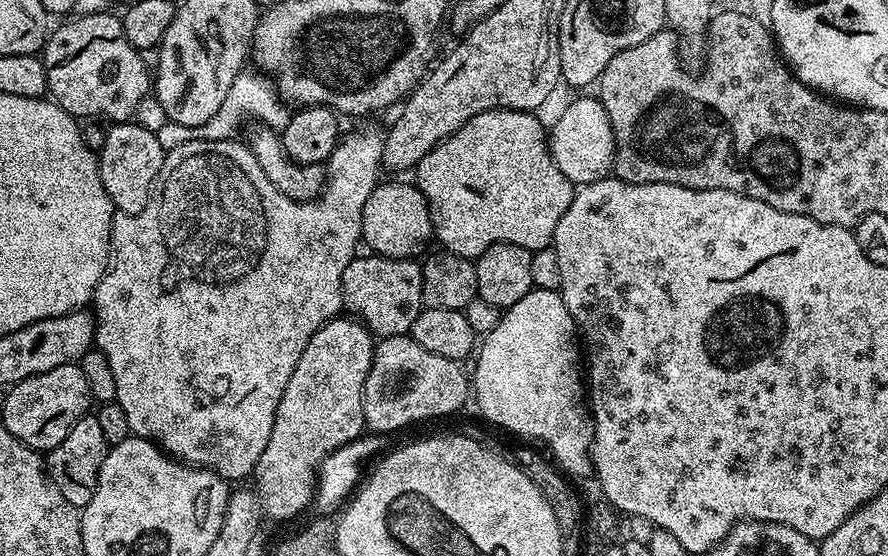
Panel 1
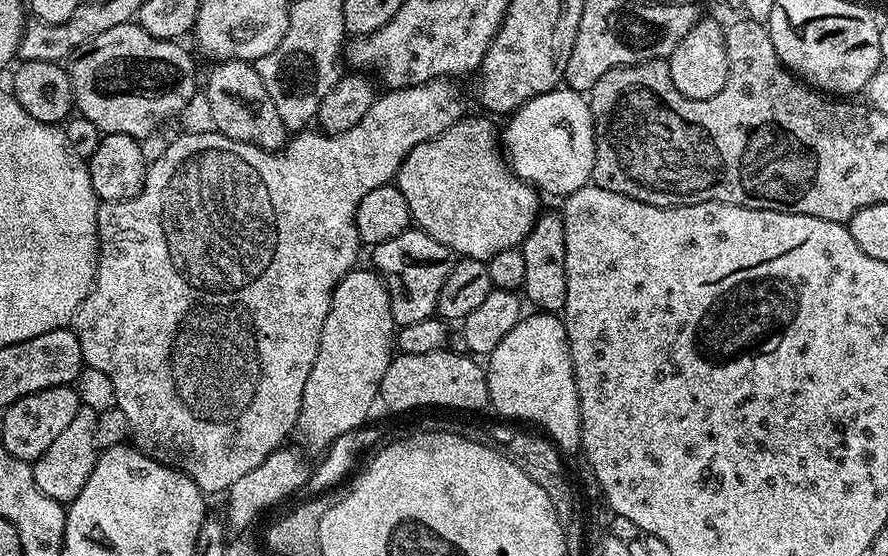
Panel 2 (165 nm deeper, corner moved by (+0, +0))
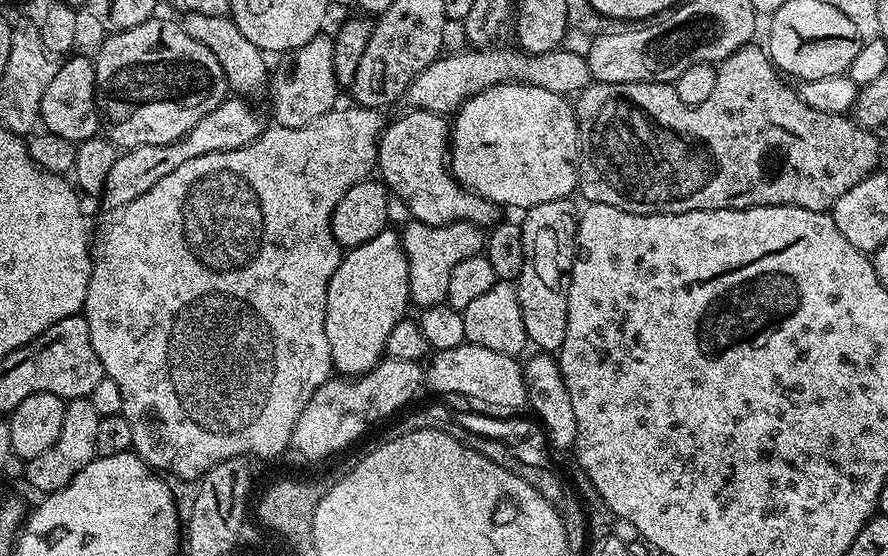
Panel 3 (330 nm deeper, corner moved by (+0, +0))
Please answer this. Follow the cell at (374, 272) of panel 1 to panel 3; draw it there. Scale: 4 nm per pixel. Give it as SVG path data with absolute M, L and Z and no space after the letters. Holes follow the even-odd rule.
M417 220L408 222L400 232L408 263L408 295L417 309L423 310L447 301L450 290L450 273L462 258L481 255L486 248L486 236L477 225L459 220L453 224L430 226Z

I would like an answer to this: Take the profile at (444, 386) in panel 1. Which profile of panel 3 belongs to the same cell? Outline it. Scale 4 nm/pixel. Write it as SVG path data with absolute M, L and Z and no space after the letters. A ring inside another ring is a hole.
M467 342L454 350L436 352L427 361L426 384L436 392L445 392L448 396L469 396L470 399L481 400L492 408L520 408L528 404L521 361L514 356L486 350L486 346Z

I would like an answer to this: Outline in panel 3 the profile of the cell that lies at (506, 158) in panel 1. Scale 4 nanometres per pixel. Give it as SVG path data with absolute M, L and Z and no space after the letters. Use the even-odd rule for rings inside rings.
M412 108L389 123L376 145L379 179L408 207L409 217L430 226L465 220L477 226L497 219L497 205L462 187L450 171L450 124L441 113ZM445 120L445 121L444 121ZM493 219L493 220L492 220ZM492 220L492 221L491 221Z

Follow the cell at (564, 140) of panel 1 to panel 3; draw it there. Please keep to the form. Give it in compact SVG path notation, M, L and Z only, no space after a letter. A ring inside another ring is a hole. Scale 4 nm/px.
M495 84L490 90L482 90L482 94L472 96L464 101L454 113L454 119L450 124L450 171L456 177L456 181L470 192L478 193L492 204L508 208L520 208L527 210L538 206L542 202L554 202L571 197L578 188L578 157L580 154L580 135L576 125L576 114L573 105L565 97L554 94L550 90L542 90L542 86L530 86L529 84Z

